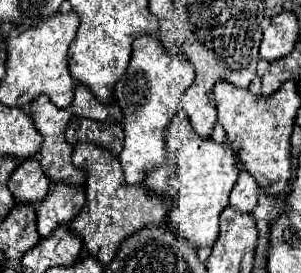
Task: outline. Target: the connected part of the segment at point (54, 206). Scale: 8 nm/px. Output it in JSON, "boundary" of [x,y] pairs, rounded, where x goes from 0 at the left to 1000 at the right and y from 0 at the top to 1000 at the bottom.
{"boundary":[[[176,670],[156,722],[123,751],[123,839],[136,868],[163,868],[196,824],[223,824],[262,788],[269,758],[282,751],[282,700],[276,685],[236,685],[229,670]]]}

